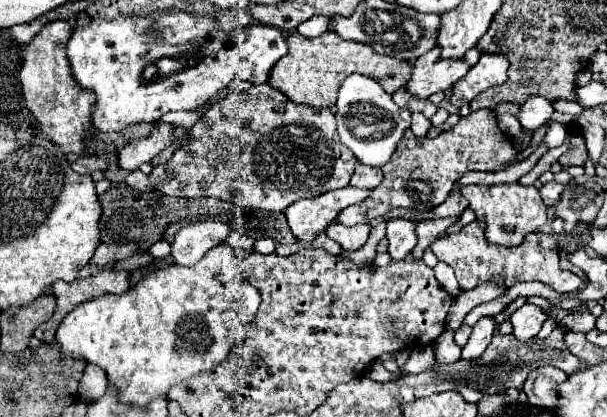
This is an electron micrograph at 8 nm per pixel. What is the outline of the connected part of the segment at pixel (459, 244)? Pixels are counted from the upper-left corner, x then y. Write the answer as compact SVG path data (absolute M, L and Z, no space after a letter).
M472 221L462 231L444 235L432 243L432 251L438 257L438 261L448 263L462 289L474 289L476 285L484 281L496 281L504 285L514 285L518 281L542 281L554 287L556 291L572 291L582 289L586 281L572 271L564 271L560 267L560 255L558 255L558 241L554 235L548 235L544 231L536 231L524 239L520 247L492 247L484 239L484 223Z

